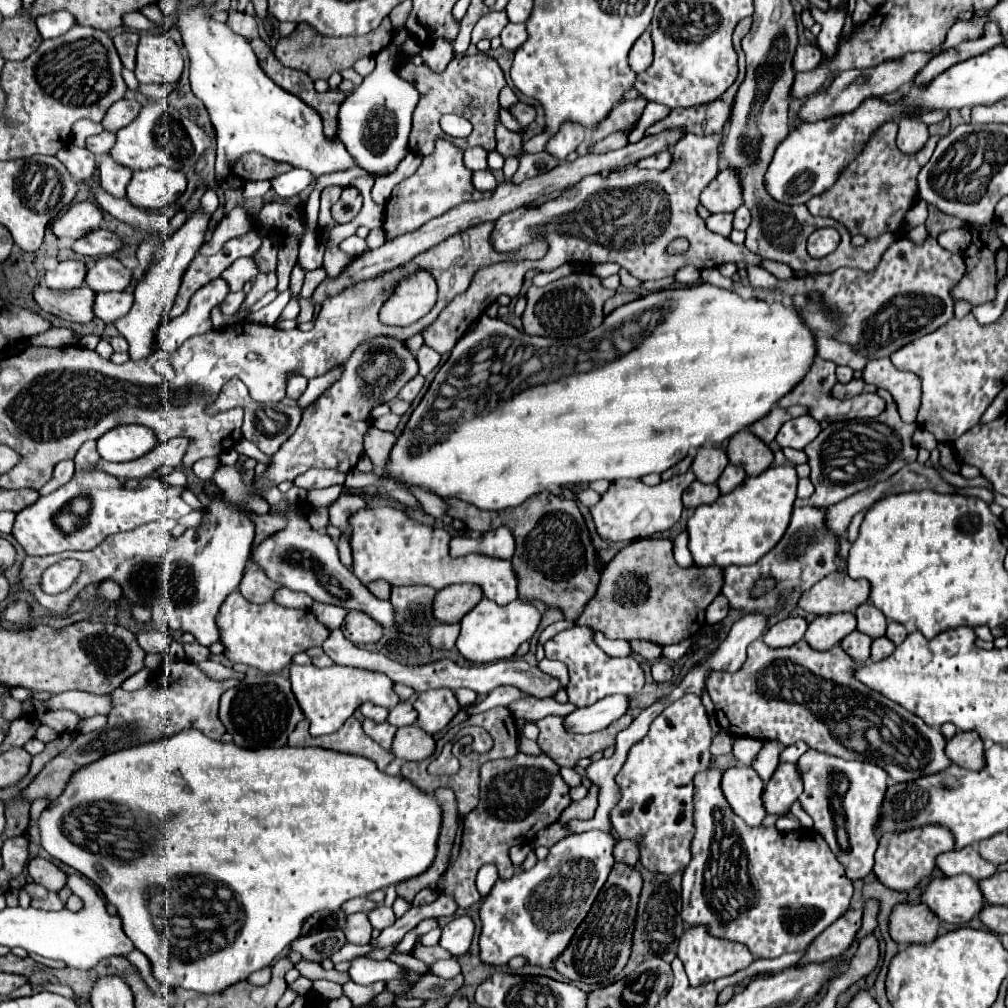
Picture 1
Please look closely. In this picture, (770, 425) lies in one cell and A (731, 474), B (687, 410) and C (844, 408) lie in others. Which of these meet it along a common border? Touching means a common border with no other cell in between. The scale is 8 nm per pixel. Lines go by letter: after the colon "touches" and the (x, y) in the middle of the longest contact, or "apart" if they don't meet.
A: apart
B: touches (761, 417)
C: touches (792, 406)

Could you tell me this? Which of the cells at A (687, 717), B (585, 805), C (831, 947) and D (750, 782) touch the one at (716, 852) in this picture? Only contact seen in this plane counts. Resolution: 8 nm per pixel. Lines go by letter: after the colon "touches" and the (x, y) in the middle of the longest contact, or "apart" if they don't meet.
A: touches (693, 816)
B: apart
C: touches (825, 929)
D: touches (731, 807)

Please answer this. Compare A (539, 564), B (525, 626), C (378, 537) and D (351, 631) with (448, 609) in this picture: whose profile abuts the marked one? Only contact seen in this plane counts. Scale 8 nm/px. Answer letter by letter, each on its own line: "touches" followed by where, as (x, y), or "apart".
A: apart
B: touches (470, 610)
C: touches (465, 582)
D: apart

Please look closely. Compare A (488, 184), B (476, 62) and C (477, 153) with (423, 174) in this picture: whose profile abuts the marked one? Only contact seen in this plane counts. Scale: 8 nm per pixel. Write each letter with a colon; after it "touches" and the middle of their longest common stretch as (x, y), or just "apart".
A: touches (476, 188)
B: touches (446, 139)
C: touches (465, 163)

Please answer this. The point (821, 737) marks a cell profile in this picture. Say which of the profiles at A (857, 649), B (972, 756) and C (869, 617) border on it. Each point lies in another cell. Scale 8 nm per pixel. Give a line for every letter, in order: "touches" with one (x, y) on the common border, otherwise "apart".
A: touches (848, 654)
B: touches (945, 752)
C: apart

